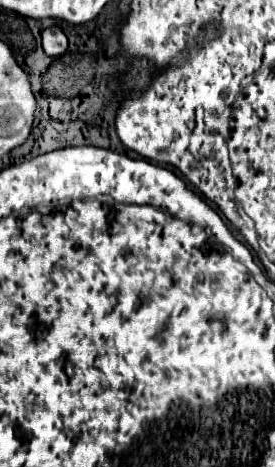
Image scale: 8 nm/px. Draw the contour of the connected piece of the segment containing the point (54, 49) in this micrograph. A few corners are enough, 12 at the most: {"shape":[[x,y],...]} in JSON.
{"shape":[[61,27],[43,31],[43,49],[49,57],[59,57],[67,49]]}

